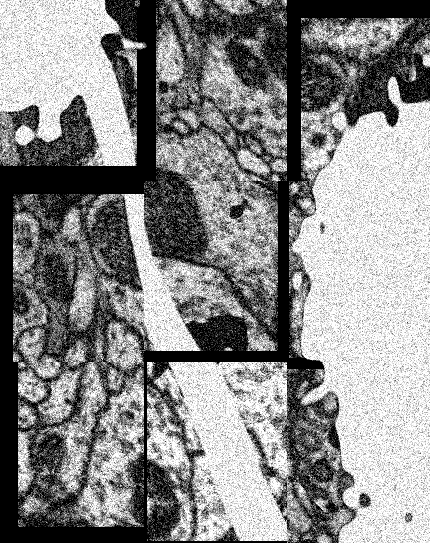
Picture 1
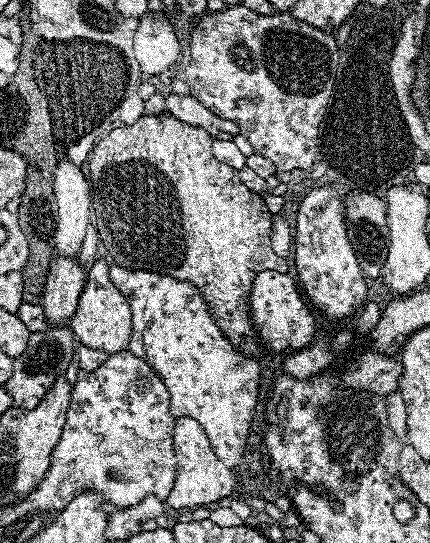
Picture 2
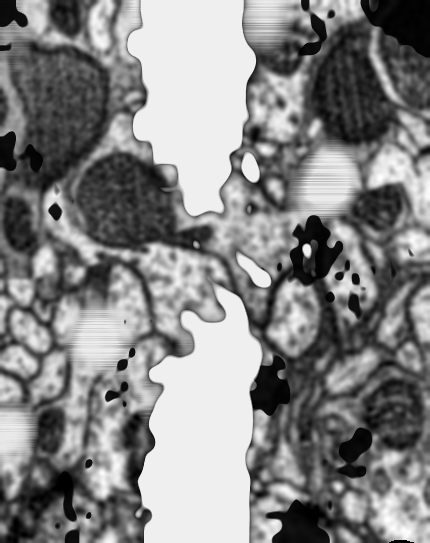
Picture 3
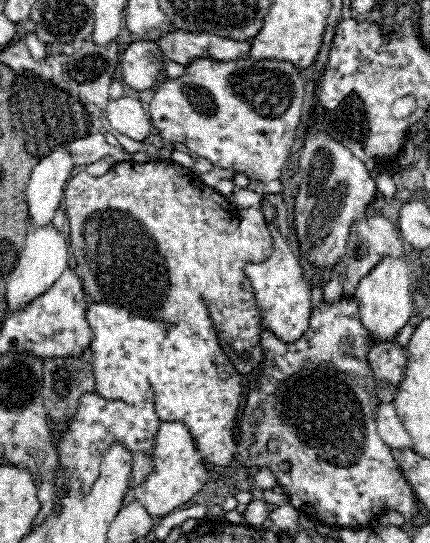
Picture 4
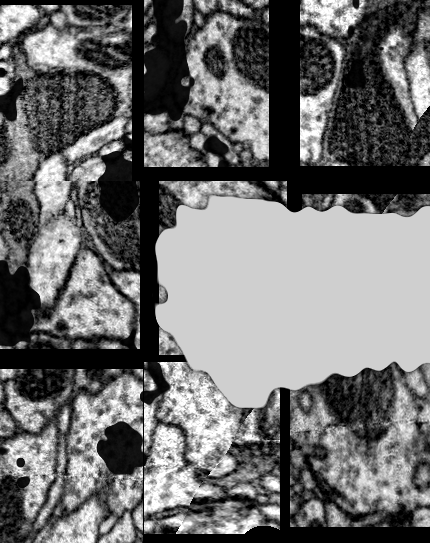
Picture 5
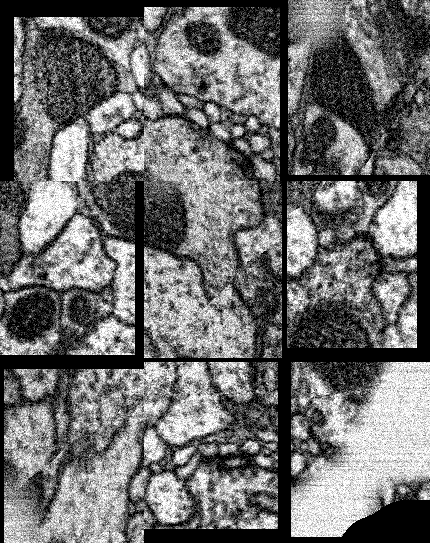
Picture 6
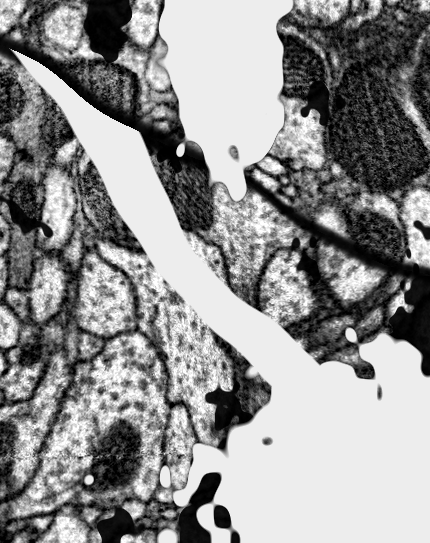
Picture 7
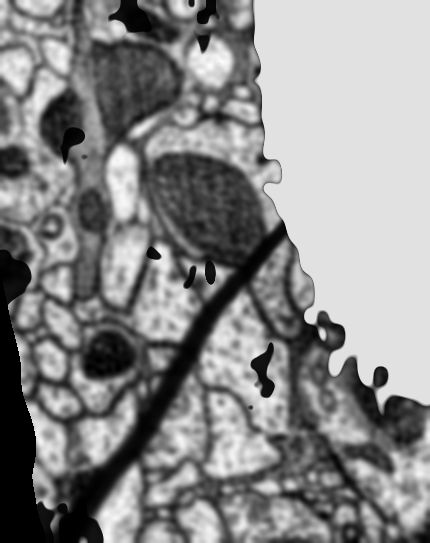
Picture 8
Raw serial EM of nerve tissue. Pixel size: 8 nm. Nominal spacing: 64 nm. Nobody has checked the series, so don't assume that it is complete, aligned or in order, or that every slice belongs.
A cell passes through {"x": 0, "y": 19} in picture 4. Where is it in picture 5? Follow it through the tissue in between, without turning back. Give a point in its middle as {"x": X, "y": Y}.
{"x": 3, "y": 24}

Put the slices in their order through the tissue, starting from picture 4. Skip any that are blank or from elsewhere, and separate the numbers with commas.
4, 6, 5, 8, 2, 7, 1, 3

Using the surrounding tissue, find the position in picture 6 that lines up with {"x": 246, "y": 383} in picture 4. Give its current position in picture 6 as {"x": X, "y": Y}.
{"x": 263, "y": 331}

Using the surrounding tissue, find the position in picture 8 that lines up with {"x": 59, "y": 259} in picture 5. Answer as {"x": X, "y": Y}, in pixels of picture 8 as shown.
{"x": 133, "y": 246}

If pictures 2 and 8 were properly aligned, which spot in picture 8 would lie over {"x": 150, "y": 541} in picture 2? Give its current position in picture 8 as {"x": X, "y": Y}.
{"x": 188, "y": 510}

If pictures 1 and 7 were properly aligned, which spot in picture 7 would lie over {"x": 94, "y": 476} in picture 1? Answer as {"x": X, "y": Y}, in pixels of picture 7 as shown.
{"x": 46, "y": 456}

